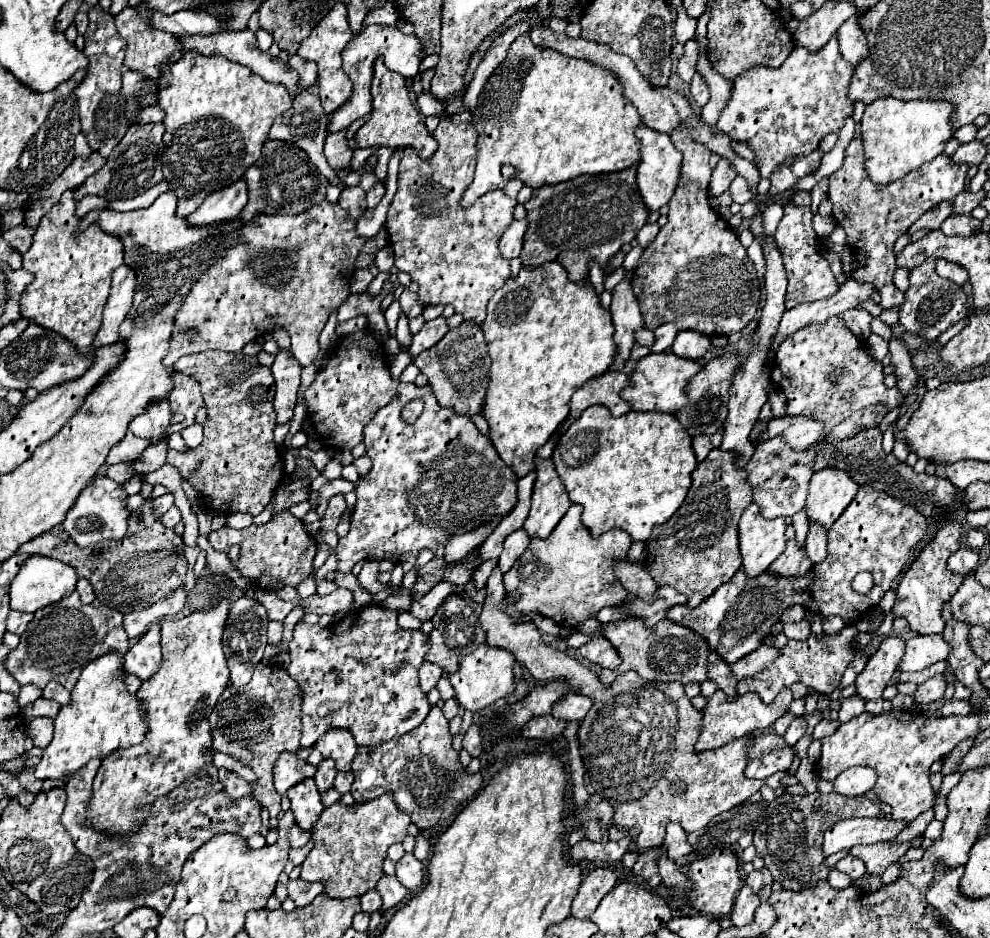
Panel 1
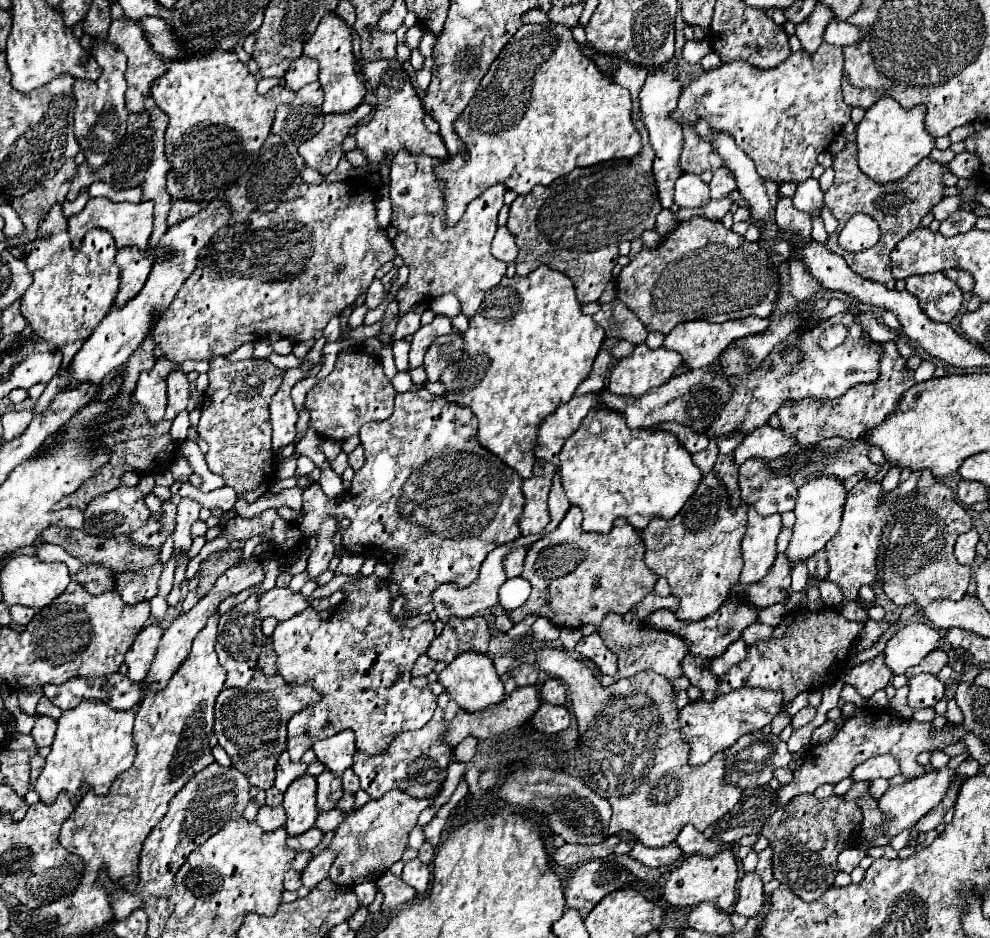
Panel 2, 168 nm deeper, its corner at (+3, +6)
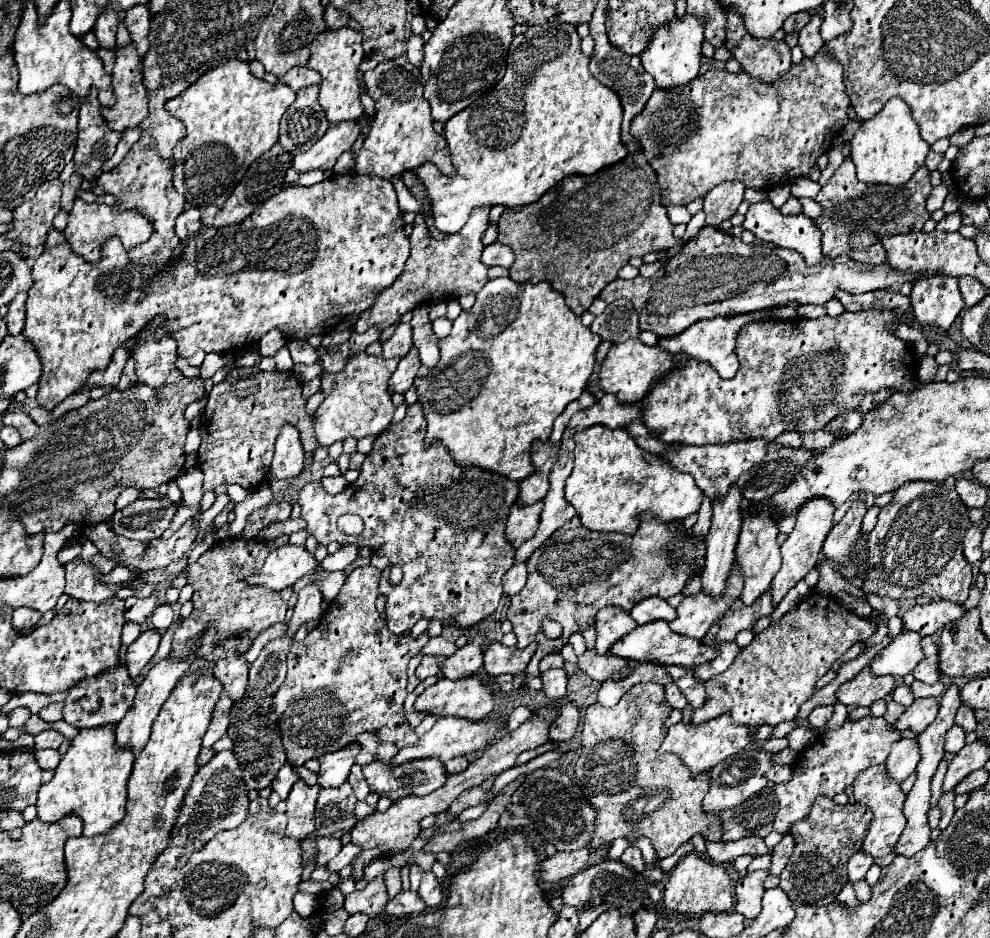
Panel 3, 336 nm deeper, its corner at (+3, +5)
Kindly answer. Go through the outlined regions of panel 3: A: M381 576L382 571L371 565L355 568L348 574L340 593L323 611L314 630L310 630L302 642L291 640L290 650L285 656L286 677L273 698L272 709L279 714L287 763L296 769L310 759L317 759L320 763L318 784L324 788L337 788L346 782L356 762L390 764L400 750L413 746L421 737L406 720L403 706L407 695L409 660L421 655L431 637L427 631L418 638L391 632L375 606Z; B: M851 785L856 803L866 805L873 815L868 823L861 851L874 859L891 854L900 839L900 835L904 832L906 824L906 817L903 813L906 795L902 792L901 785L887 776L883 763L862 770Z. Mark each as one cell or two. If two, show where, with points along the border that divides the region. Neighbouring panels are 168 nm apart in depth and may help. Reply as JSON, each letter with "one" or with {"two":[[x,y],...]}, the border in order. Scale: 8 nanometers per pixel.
{"A":{"two":[[316,758],[322,753],[356,742],[360,747],[356,761]]},"B":"one"}

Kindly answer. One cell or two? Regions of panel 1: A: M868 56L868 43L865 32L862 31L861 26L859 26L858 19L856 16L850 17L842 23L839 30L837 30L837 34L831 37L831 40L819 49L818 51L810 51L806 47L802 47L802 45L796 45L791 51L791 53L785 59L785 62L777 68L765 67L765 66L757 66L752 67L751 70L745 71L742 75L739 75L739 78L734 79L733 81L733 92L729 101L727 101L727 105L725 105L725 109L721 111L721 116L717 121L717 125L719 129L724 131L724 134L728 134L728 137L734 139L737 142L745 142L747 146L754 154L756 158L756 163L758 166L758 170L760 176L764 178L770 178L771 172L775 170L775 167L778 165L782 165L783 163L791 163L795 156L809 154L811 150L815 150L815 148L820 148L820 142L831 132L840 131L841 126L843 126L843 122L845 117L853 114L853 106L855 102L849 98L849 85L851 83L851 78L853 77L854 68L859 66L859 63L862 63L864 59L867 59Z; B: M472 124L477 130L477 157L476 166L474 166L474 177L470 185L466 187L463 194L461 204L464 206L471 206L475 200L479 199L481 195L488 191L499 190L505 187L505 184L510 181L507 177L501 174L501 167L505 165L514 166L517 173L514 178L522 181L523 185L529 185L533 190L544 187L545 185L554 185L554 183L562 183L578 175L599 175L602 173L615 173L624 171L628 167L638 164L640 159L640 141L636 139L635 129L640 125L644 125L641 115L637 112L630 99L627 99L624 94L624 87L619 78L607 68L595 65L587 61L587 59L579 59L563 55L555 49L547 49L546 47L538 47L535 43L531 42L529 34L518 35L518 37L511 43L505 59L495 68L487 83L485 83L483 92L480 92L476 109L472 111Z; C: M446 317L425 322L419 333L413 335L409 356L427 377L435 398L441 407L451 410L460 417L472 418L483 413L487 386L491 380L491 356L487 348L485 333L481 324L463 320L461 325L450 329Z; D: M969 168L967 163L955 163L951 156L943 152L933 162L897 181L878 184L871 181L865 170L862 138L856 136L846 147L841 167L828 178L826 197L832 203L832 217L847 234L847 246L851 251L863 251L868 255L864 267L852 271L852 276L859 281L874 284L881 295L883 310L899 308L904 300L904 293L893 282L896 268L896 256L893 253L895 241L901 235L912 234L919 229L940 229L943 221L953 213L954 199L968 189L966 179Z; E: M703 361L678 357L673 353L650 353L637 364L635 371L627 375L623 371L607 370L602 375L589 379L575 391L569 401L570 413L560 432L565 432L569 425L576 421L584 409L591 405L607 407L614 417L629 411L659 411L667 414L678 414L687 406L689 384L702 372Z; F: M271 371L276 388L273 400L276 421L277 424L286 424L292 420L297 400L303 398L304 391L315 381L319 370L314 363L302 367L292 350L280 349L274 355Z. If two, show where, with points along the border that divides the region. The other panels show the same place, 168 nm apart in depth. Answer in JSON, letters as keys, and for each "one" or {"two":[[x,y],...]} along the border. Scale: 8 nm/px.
{"A":{"two":[[836,34],[839,53],[854,67]]},"B":"one","C":{"two":[[449,328],[435,344],[412,356]]},"D":{"two":[[951,202],[941,201],[933,208],[927,210],[905,231],[906,233]]},"E":{"two":[[630,375],[631,385],[627,386],[621,392],[621,395],[632,409]]},"F":{"two":[[303,367],[300,371],[300,382],[296,389],[298,398]]}}

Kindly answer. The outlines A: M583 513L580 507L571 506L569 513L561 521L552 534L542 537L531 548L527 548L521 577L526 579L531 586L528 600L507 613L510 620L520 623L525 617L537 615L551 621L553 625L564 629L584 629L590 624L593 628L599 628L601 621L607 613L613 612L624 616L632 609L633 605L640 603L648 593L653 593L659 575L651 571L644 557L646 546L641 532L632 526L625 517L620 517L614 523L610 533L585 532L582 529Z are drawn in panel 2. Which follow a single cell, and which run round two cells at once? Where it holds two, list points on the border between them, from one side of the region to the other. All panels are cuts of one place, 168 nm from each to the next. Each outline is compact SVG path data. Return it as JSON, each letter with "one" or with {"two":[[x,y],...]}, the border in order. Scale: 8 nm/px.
{"A":"one"}

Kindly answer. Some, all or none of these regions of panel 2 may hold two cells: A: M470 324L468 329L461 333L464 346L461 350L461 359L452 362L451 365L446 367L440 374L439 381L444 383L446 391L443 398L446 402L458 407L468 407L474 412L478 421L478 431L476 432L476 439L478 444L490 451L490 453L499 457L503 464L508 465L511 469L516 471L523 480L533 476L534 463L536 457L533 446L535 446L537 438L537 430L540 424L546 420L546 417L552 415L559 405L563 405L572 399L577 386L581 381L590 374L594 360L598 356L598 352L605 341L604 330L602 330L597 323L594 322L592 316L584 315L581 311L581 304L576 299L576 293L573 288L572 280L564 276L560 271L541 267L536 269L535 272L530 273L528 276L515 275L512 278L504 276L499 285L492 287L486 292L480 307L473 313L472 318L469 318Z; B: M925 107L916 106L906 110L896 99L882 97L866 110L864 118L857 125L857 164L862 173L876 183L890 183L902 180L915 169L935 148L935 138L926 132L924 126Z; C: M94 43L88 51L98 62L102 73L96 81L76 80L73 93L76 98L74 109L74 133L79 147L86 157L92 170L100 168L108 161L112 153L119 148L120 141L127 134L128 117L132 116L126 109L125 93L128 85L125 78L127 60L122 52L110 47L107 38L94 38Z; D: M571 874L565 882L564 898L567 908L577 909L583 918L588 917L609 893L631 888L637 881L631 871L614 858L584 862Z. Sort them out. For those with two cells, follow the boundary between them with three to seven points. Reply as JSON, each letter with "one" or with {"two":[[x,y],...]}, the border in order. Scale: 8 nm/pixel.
{"A":"one","B":"one","C":"one","D":"one"}

